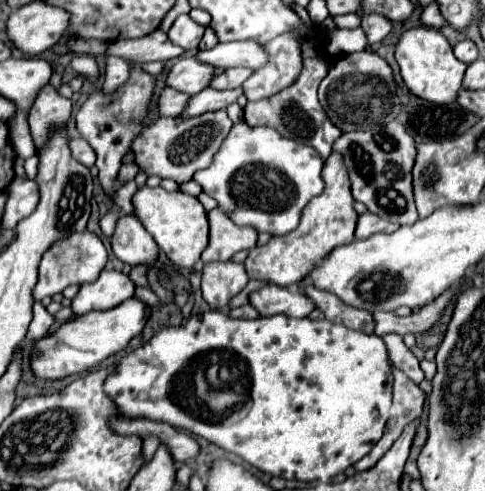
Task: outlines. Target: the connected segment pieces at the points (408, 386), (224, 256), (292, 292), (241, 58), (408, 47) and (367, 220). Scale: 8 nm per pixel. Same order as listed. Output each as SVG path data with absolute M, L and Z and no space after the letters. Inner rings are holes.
M393 369L393 377L395 377L395 381L393 381L393 405L389 411L389 421L385 425L385 433L375 443L375 447L353 465L357 471L371 469L385 455L385 451L393 445L393 441L401 435L403 427L409 425L411 421L415 421L425 407L427 395L419 389L417 383L407 379L407 375L401 373L399 369Z
M211 209L209 219L209 243L203 251L201 261L229 261L241 249L253 249L257 231L253 227L235 225L221 209Z
M273 283L263 285L261 289L249 293L249 303L263 315L287 315L287 317L307 317L315 305L297 289L279 287Z
M231 41L231 43L217 43L213 49L197 51L195 59L199 63L207 63L217 71L231 69L231 67L249 67L259 69L267 61L267 53L263 45L257 41Z
M425 25L407 29L395 45L395 59L401 67L401 77L405 85L417 97L437 105L453 103L457 99L457 91L461 89L461 81L463 81L467 65L453 55L453 47L449 45L447 37L439 29L425 27Z
M363 213L359 215L357 219L357 229L355 229L355 237L357 239L367 239L375 233L383 233L387 229L387 221L383 221L379 215L373 215L373 213Z

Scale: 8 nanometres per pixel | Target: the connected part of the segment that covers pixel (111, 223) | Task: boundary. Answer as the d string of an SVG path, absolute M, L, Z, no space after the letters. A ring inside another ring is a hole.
M113 207L113 209L111 209L111 211L101 219L101 229L103 229L105 237L111 239L111 233L113 233L113 229L115 229L117 219L119 219L119 207Z

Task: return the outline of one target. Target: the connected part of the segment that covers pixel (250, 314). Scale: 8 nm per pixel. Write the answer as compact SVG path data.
M243 305L243 307L231 309L229 315L231 315L231 317L241 317L241 319L257 319L257 317L259 317L259 313L257 313L251 305Z

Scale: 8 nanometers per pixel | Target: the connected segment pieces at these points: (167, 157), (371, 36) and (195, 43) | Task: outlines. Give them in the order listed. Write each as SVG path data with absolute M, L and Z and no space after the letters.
M223 109L203 113L191 119L159 117L143 125L139 135L133 139L131 151L135 153L137 165L147 175L157 175L161 179L173 179L177 183L185 183L195 175L195 171L209 167L209 163L213 161L213 155L219 151L231 125L233 123L227 117L227 111Z
M365 15L363 17L363 21L361 21L361 27L363 27L363 31L365 31L365 35L367 35L367 43L369 45L375 45L375 43L381 43L387 35L389 35L389 31L391 31L391 21L389 19L385 19L383 15Z
M181 15L181 17L177 17L177 21L173 23L173 27L171 27L171 31L169 31L169 39L171 39L175 45L183 47L185 51L195 53L197 47L199 47L199 41L201 41L201 37L203 37L203 31L205 31L205 27L201 27L199 23L195 23L189 15Z

